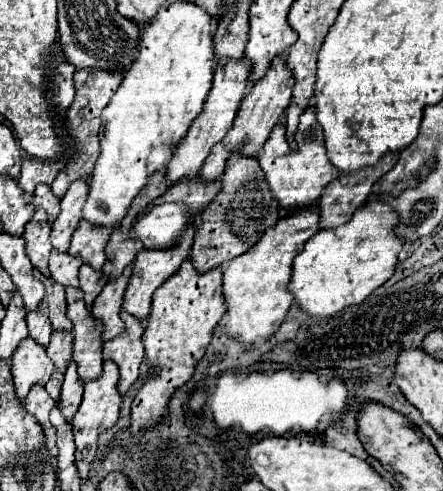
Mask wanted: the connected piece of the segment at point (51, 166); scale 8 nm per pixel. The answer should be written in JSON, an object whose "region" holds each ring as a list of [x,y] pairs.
{"region":[[[58,159],[58,161],[22,161],[22,175],[20,175],[18,183],[24,191],[34,193],[34,187],[38,183],[50,185],[64,165],[66,163],[62,159]]]}

